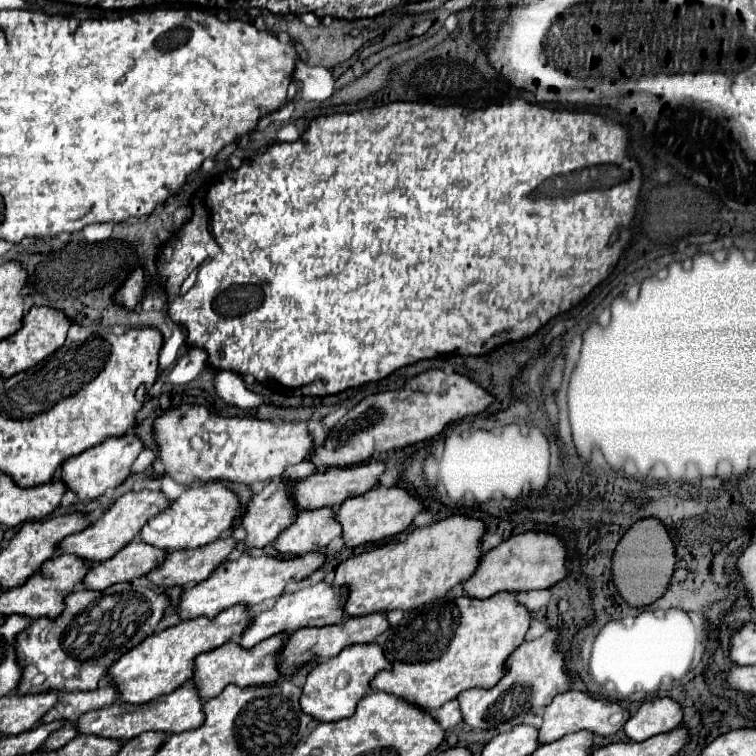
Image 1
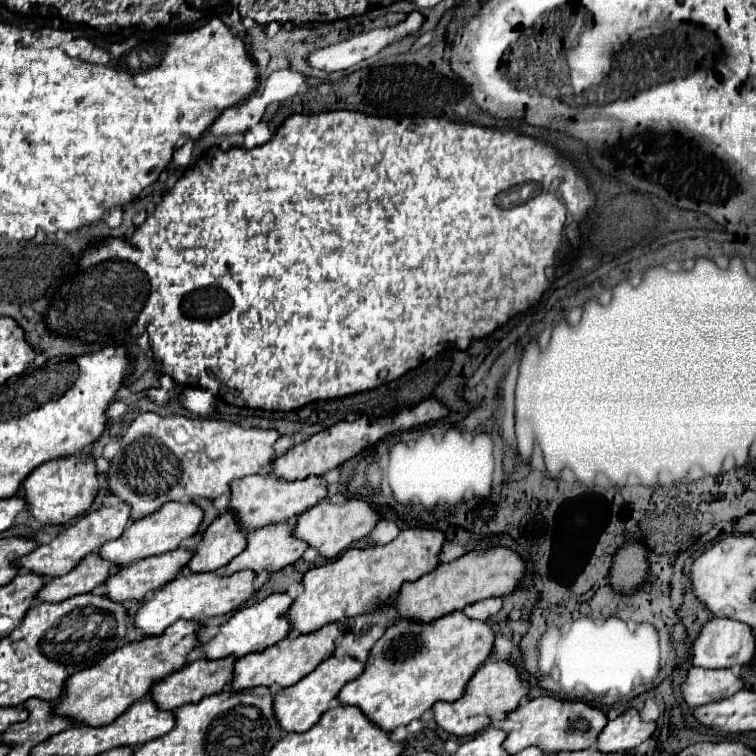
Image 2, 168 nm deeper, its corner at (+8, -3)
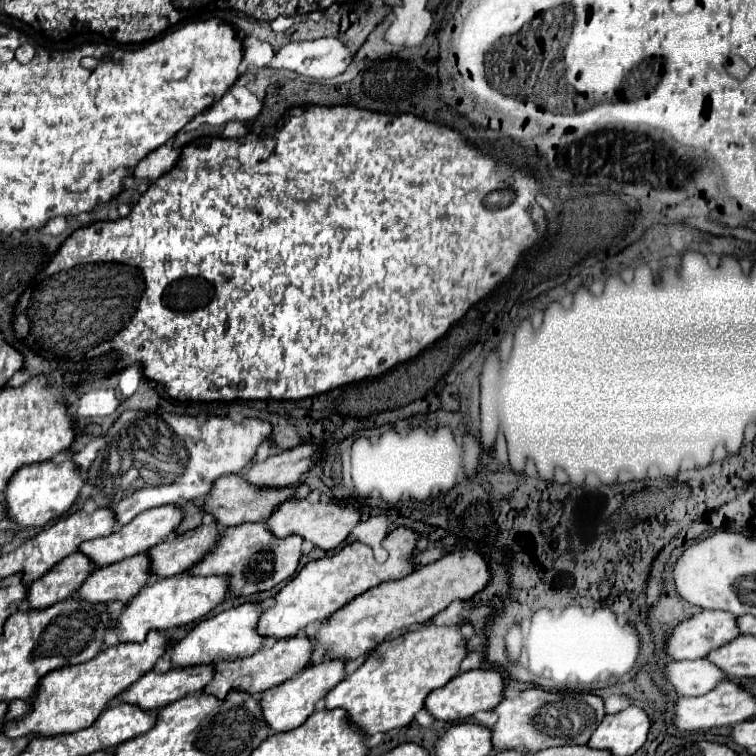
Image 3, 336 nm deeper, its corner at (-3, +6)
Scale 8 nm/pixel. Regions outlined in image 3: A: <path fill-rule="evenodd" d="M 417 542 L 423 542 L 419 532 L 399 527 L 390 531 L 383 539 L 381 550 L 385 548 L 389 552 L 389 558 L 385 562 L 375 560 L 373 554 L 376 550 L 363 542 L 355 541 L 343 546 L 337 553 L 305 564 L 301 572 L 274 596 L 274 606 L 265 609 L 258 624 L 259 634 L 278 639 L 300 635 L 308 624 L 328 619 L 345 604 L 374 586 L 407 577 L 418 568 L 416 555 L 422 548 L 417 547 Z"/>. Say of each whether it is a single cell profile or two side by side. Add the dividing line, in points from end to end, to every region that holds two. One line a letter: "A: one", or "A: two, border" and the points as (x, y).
A: one

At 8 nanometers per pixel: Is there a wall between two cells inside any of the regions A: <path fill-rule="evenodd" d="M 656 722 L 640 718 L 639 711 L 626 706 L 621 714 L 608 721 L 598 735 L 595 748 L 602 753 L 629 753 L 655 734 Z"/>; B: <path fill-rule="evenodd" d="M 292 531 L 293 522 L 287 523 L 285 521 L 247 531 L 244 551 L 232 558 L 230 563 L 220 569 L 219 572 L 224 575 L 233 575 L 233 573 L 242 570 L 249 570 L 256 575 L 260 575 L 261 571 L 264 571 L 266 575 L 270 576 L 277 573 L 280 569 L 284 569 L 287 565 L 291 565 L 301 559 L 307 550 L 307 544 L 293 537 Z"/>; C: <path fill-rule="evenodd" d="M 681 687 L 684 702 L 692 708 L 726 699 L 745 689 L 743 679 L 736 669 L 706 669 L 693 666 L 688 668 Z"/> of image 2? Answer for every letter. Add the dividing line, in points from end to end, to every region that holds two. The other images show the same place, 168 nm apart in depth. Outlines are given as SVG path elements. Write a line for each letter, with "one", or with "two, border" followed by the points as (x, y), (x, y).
A: one
B: one
C: one

